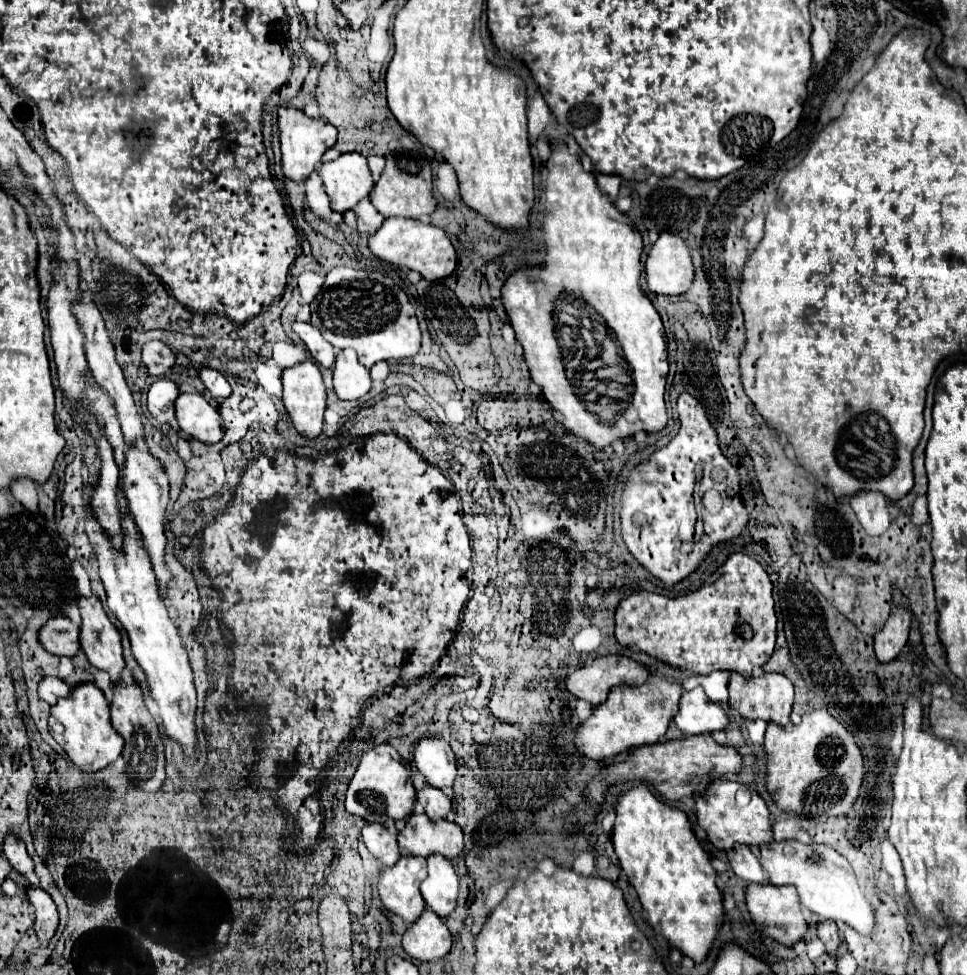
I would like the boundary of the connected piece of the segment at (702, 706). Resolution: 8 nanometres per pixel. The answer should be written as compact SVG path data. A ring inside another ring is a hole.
M701 686L695 690L685 690L679 702L679 712L675 714L675 724L683 734L707 734L725 730L729 724L727 712L711 702Z

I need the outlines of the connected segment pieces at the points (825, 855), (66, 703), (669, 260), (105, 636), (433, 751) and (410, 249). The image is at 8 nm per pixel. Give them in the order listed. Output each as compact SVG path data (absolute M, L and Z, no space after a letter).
M797 840L771 842L761 848L761 866L767 872L771 884L795 886L801 904L819 918L845 922L853 926L861 936L871 934L875 926L875 910L861 892L851 864L835 848L827 844L803 844Z
M47 676L39 684L39 696L51 706L55 704L49 716L49 732L57 740L57 744L61 744L61 748L67 752L67 756L77 768L81 768L83 772L97 772L103 770L109 762L113 762L121 754L123 738L113 730L109 702L93 682L79 684L71 692L71 688L61 678Z
M661 232L647 256L645 272L651 292L685 294L695 276L687 244L677 234Z
M97 596L79 598L81 610L81 648L97 670L103 670L111 676L113 686L121 682L125 660L121 654L121 636L117 628L109 622Z
M423 738L415 746L417 770L439 790L449 790L457 778L457 760L443 738Z
M387 218L383 226L369 238L369 250L385 262L417 270L427 280L447 278L457 266L457 252L445 230L413 218Z

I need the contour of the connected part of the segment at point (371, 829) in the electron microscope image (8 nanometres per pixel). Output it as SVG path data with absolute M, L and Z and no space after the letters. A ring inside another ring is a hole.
M393 822L385 824L365 824L363 828L363 842L367 850L385 866L391 868L399 860L399 846L397 846L397 830Z

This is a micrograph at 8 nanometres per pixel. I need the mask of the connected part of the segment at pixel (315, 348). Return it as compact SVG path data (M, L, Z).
M295 322L293 330L299 334L299 338L305 342L309 354L315 358L315 362L323 368L331 368L335 362L335 348L321 336L321 332L311 326L311 324L303 324L303 322Z

